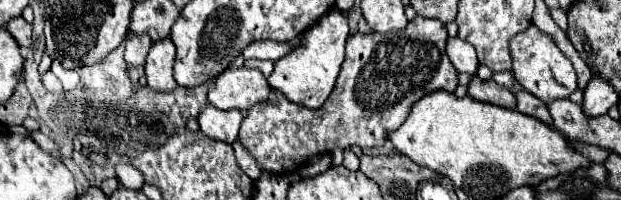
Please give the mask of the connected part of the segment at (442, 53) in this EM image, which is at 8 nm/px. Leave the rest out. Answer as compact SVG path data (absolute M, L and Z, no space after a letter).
M416 16L400 32L352 34L346 42L346 60L336 86L322 108L310 110L272 90L264 104L250 108L240 128L240 142L266 172L274 174L292 172L310 156L334 148L380 148L388 132L406 120L418 98L436 90L456 90L458 70L446 56L446 40L446 26L424 16Z

